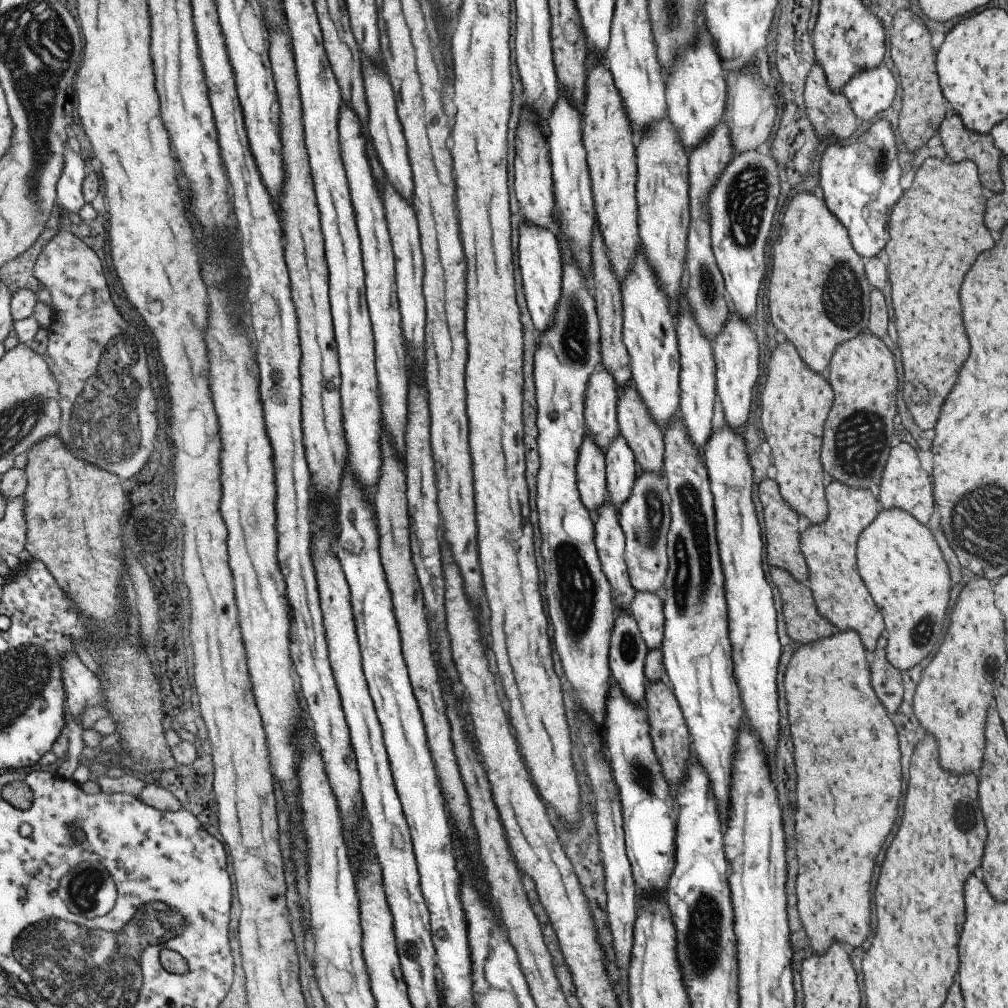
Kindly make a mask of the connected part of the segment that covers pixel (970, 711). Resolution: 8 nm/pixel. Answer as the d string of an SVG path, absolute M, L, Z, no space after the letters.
M977 578L963 586L951 610L949 627L937 653L921 672L912 696L912 711L922 734L935 738L938 760L943 770L967 774L981 766L983 730L993 690L1003 680L1005 642L1003 620L993 606L991 584Z

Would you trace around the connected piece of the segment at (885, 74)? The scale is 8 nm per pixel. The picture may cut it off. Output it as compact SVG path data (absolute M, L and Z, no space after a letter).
M879 66L857 73L840 92L847 99L855 118L869 122L891 106L895 88L897 82L891 72Z

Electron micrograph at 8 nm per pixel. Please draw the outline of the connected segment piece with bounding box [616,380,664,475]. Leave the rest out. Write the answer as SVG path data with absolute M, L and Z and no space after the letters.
M631 380L618 390L616 404L616 421L619 433L624 436L629 448L633 451L634 462L637 462L643 471L662 474L662 456L664 444L662 441L662 430L651 418L647 407L643 404L637 391L631 386Z

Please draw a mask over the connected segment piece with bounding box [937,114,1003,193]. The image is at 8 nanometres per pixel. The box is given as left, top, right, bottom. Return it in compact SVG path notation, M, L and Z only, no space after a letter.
M955 114L941 121L937 133L946 156L953 163L974 162L981 186L993 193L1001 192L1000 160L1003 154L994 147L989 134L967 130Z

